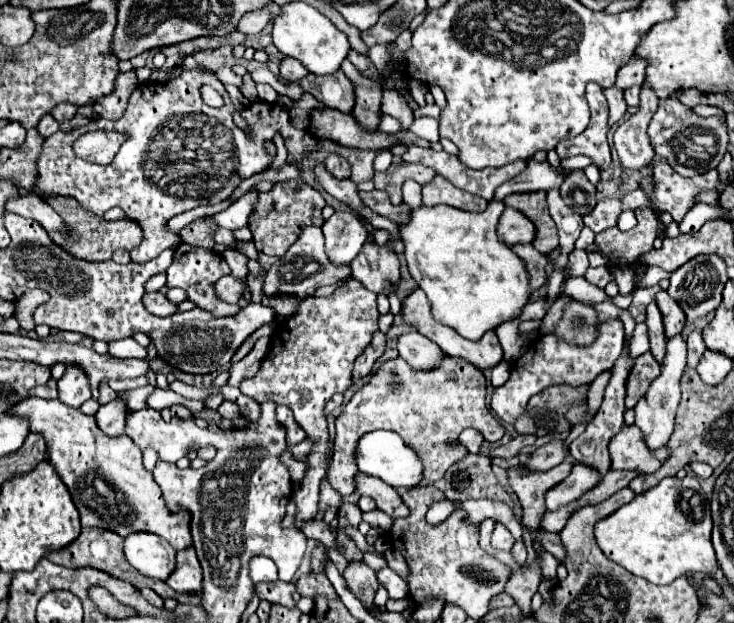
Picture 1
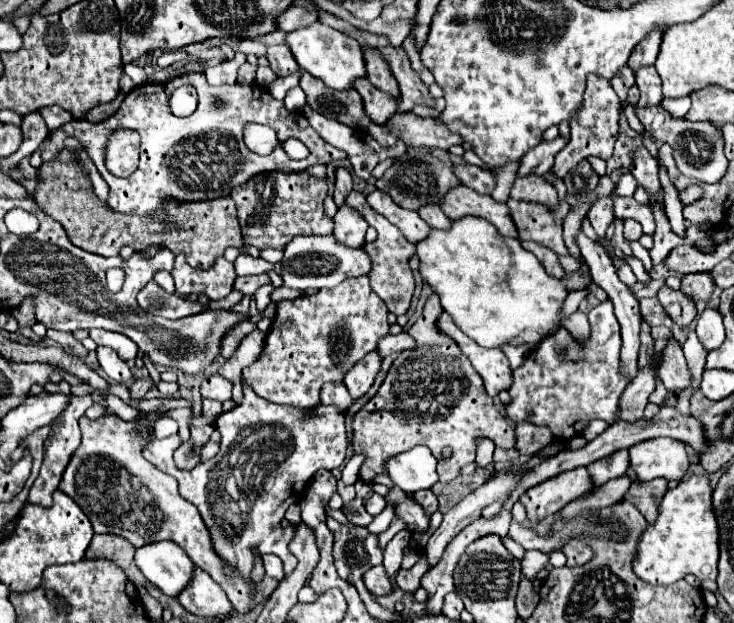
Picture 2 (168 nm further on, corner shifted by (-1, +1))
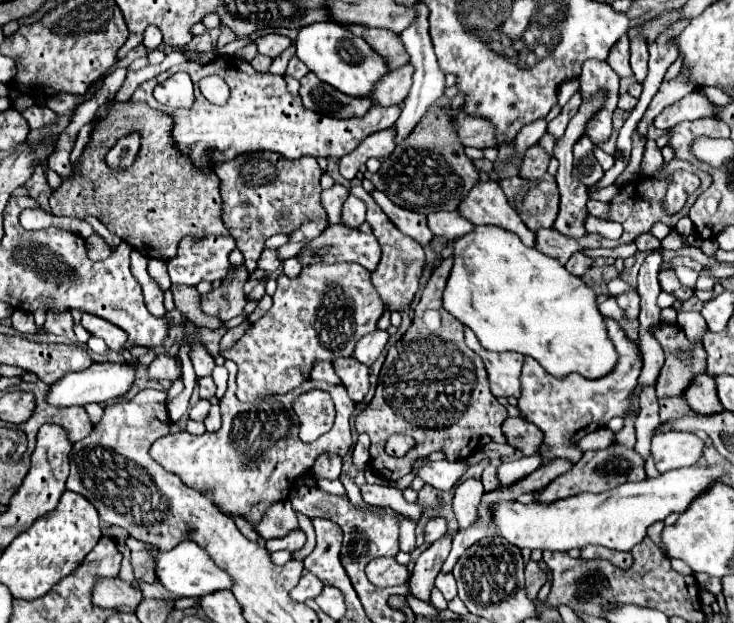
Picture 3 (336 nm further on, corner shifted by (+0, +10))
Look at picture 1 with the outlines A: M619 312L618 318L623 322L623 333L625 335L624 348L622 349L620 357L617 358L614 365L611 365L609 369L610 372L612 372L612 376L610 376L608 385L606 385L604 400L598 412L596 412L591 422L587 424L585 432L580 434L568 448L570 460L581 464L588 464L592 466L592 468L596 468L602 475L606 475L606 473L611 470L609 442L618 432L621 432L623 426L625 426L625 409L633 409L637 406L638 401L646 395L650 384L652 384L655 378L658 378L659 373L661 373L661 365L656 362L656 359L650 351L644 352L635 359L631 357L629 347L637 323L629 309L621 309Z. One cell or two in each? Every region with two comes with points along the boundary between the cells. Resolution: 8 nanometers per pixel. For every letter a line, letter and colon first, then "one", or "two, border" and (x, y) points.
A: two, border (635, 359), (625, 384), (624, 404), (626, 407)

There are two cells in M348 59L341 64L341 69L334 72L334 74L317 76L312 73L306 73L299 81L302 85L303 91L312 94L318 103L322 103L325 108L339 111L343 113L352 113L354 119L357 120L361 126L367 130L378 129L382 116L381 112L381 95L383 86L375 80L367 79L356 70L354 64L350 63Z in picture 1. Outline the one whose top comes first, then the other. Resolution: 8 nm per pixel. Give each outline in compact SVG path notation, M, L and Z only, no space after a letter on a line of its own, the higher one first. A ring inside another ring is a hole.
M348 59L341 64L341 72L350 79L354 86L355 106L352 115L367 130L378 129L382 116L381 95L383 86L375 80L367 79L356 70Z
M341 69L334 74L317 76L306 73L299 81L303 91L312 94L325 108L343 113L352 113L355 106L354 86Z

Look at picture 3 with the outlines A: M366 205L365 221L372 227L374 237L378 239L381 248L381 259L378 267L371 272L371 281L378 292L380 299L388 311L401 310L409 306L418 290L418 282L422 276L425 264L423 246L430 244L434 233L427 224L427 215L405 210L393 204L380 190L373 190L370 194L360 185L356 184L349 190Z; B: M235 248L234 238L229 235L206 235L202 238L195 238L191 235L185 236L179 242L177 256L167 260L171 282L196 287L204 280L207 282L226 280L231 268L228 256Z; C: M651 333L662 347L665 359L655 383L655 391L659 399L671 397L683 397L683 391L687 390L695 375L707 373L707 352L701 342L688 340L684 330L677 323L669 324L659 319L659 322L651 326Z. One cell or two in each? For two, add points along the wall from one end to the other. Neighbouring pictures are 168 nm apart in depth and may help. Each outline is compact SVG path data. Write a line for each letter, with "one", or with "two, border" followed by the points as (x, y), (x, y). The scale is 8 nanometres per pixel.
A: two, border (371, 194), (374, 203), (390, 222), (422, 246)
B: one
C: one

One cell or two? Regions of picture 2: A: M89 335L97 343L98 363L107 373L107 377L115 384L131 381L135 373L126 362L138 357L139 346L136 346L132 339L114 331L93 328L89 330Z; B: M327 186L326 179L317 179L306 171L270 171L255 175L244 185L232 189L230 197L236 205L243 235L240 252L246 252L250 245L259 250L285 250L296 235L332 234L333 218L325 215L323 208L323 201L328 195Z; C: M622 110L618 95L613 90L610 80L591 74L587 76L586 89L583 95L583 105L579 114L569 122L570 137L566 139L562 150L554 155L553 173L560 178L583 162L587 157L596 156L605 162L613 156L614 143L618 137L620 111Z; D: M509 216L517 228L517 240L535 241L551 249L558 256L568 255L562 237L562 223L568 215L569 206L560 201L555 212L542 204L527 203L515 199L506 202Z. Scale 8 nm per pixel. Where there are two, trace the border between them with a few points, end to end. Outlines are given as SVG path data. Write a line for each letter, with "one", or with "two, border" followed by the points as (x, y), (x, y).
A: two, border (97, 346), (109, 347), (125, 362)
B: one
C: one
D: one

